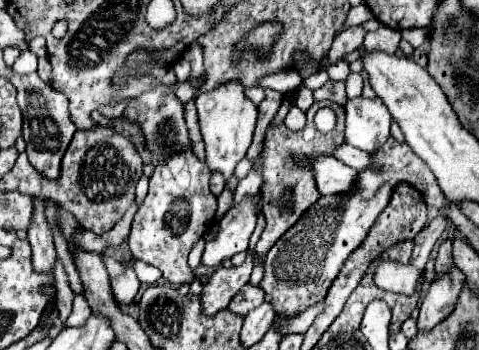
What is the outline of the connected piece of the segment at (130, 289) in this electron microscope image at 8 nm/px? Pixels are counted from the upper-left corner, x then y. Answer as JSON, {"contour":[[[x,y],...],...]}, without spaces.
{"contour":[[[121,260],[121,264],[125,266],[123,274],[109,280],[111,296],[119,306],[129,306],[135,300],[141,282],[139,282],[139,278],[137,278],[137,274],[135,274],[135,270],[131,266],[133,264],[131,260]]]}

